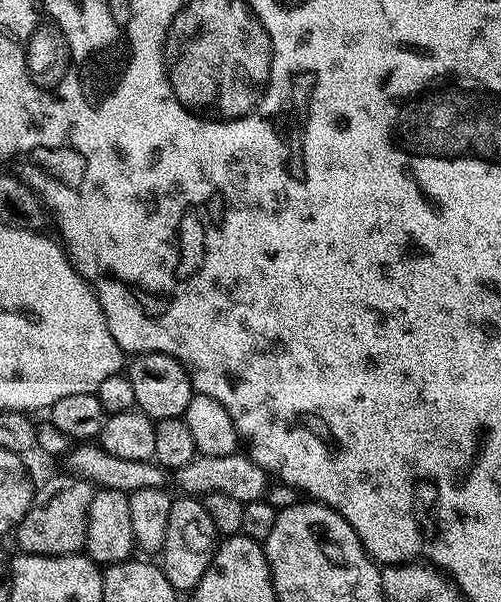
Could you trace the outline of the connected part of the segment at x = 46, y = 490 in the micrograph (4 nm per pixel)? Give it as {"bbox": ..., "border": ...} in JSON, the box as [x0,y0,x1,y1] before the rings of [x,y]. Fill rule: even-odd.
{"bbox":[18,473,96,555],"border":[[[57,473],[34,493],[28,513],[18,523],[19,552],[28,555],[76,555],[85,548],[88,527],[88,505],[96,488],[88,481]]]}

